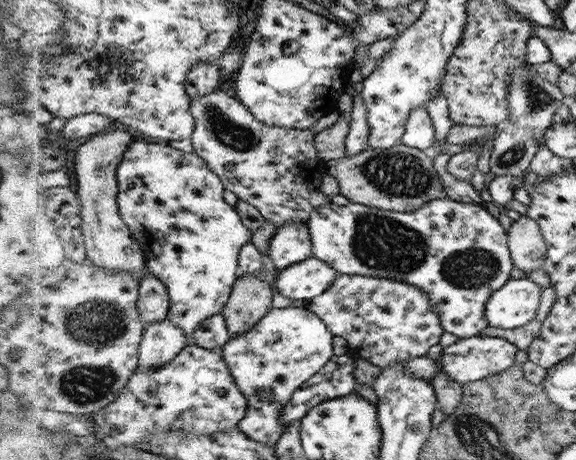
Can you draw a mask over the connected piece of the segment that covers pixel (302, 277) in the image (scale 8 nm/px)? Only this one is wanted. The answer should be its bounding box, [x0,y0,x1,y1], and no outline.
[277,257,339,300]

